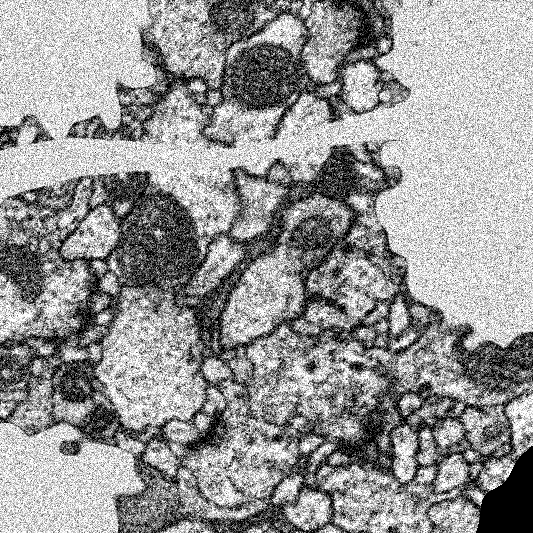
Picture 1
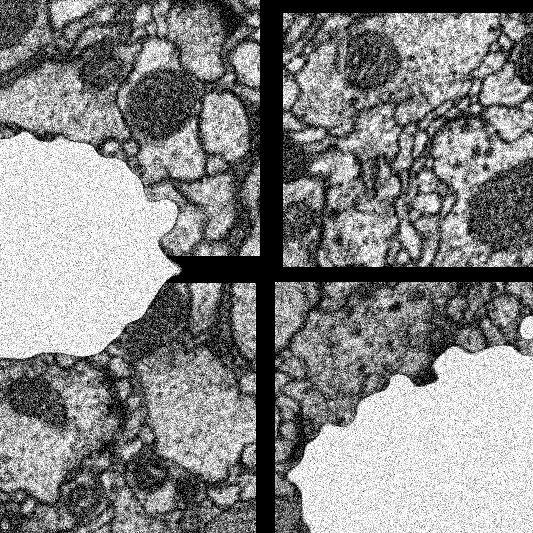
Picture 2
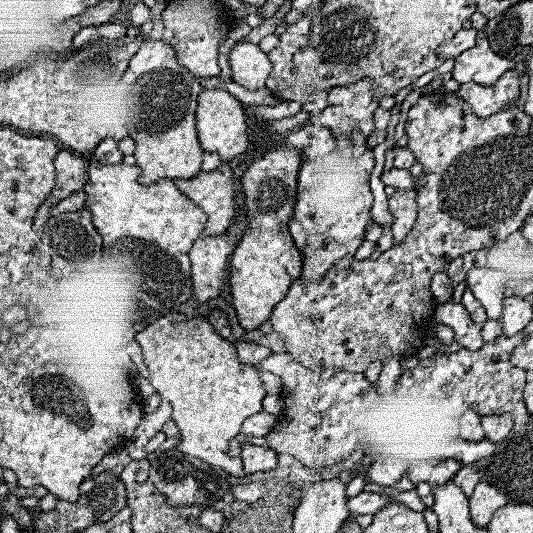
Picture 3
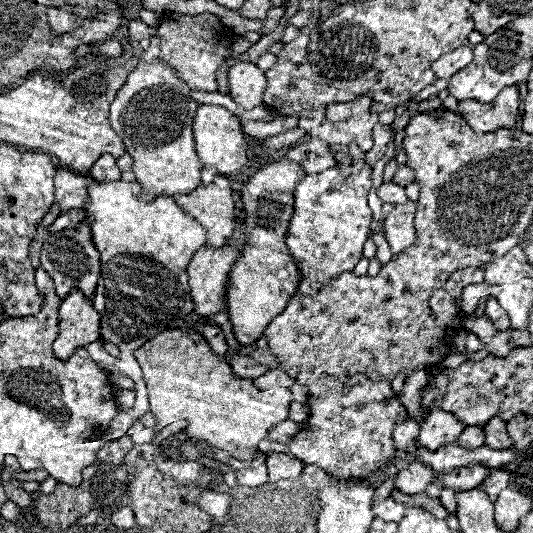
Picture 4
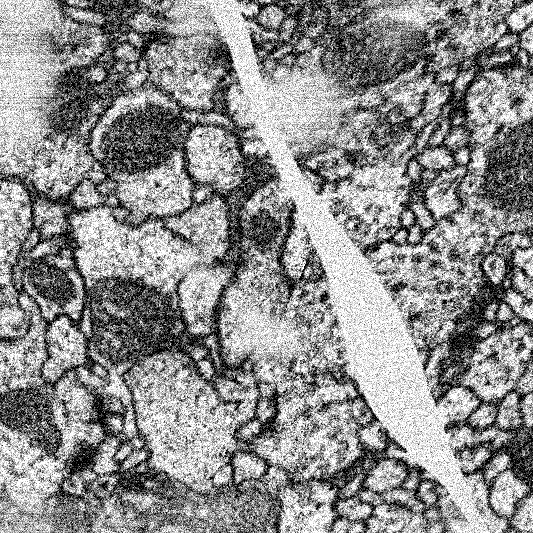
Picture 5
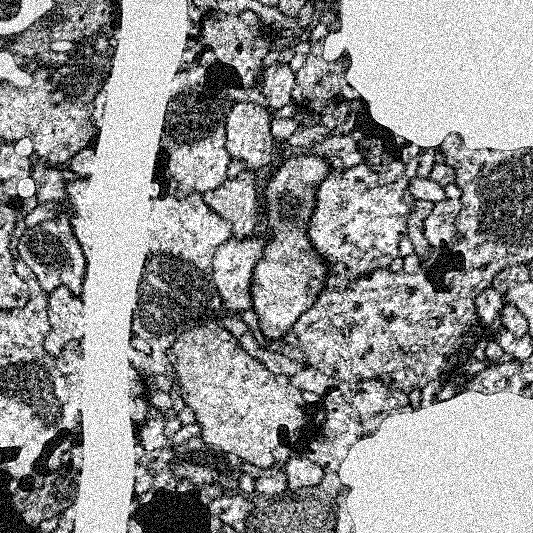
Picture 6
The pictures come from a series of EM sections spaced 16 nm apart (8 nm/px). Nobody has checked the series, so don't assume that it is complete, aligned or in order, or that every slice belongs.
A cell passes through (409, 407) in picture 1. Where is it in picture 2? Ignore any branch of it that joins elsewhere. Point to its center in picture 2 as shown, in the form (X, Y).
(456, 307)

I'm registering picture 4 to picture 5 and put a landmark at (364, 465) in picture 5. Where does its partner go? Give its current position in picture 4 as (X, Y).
(397, 466)

